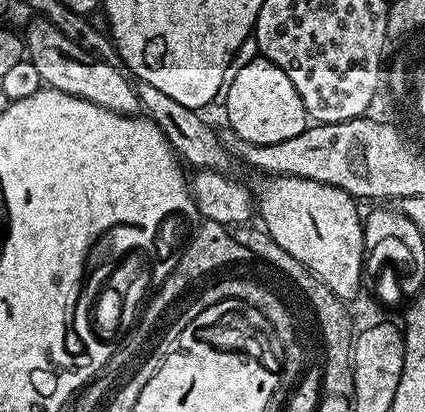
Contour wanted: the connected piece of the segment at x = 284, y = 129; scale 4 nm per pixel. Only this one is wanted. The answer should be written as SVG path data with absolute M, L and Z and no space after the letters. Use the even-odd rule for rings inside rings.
M254 57L251 63L236 71L224 91L226 119L233 134L249 143L275 143L288 141L288 137L296 137L306 130L308 116L304 101L300 101L300 93L296 93L296 85L288 81L288 73L284 73L284 69L266 59Z

